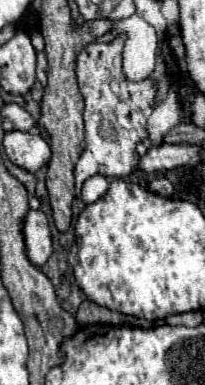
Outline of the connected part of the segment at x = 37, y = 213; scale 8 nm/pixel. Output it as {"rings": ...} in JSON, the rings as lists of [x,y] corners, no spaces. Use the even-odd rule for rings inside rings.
{"rings":[[[28,210],[22,224],[22,236],[26,242],[28,260],[34,266],[42,266],[52,254],[52,234],[48,218],[42,210]]]}

